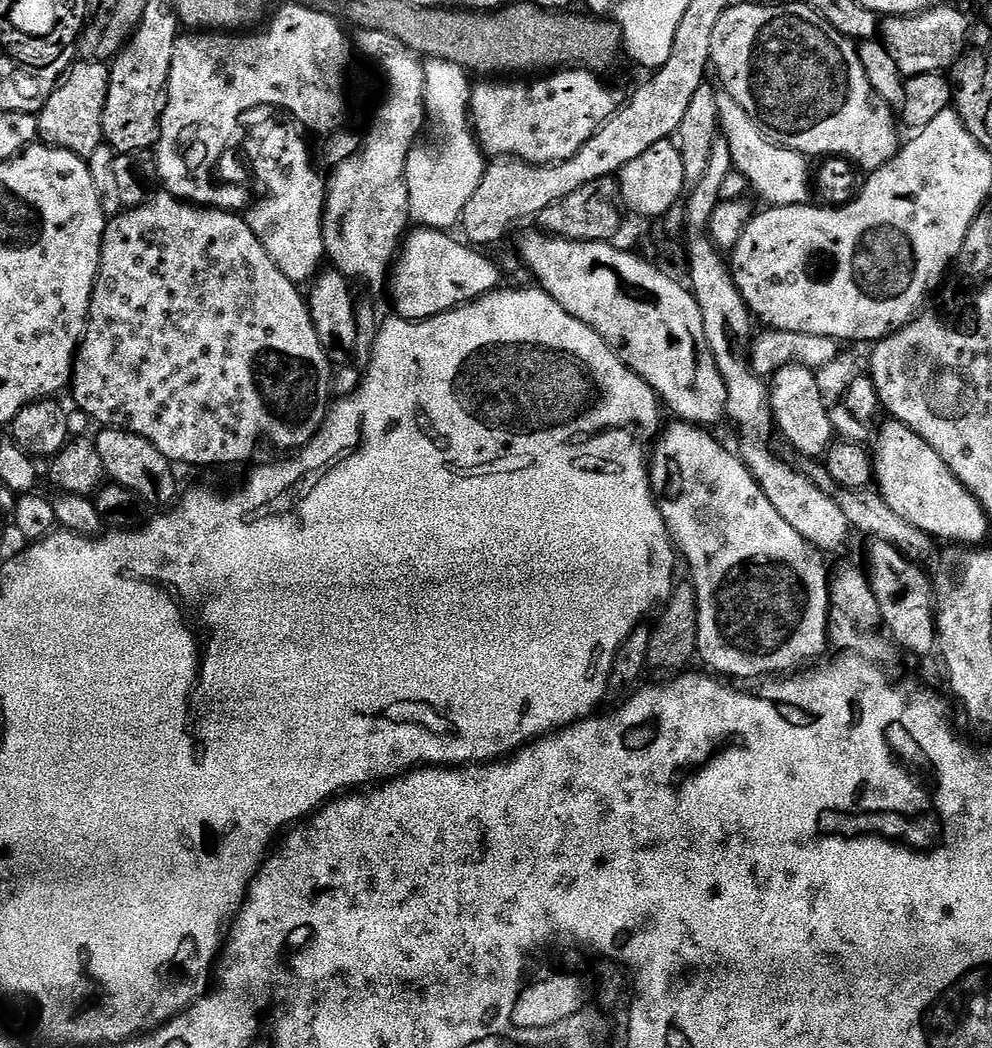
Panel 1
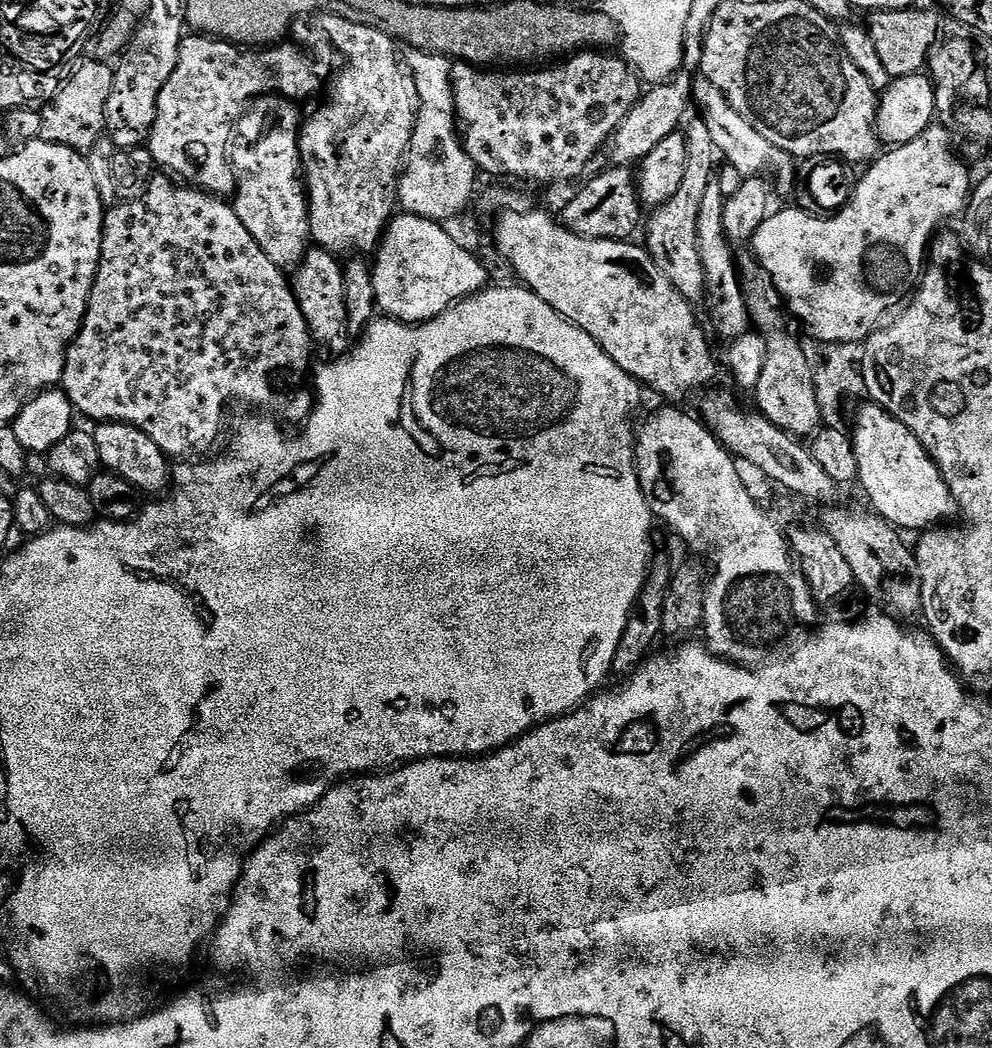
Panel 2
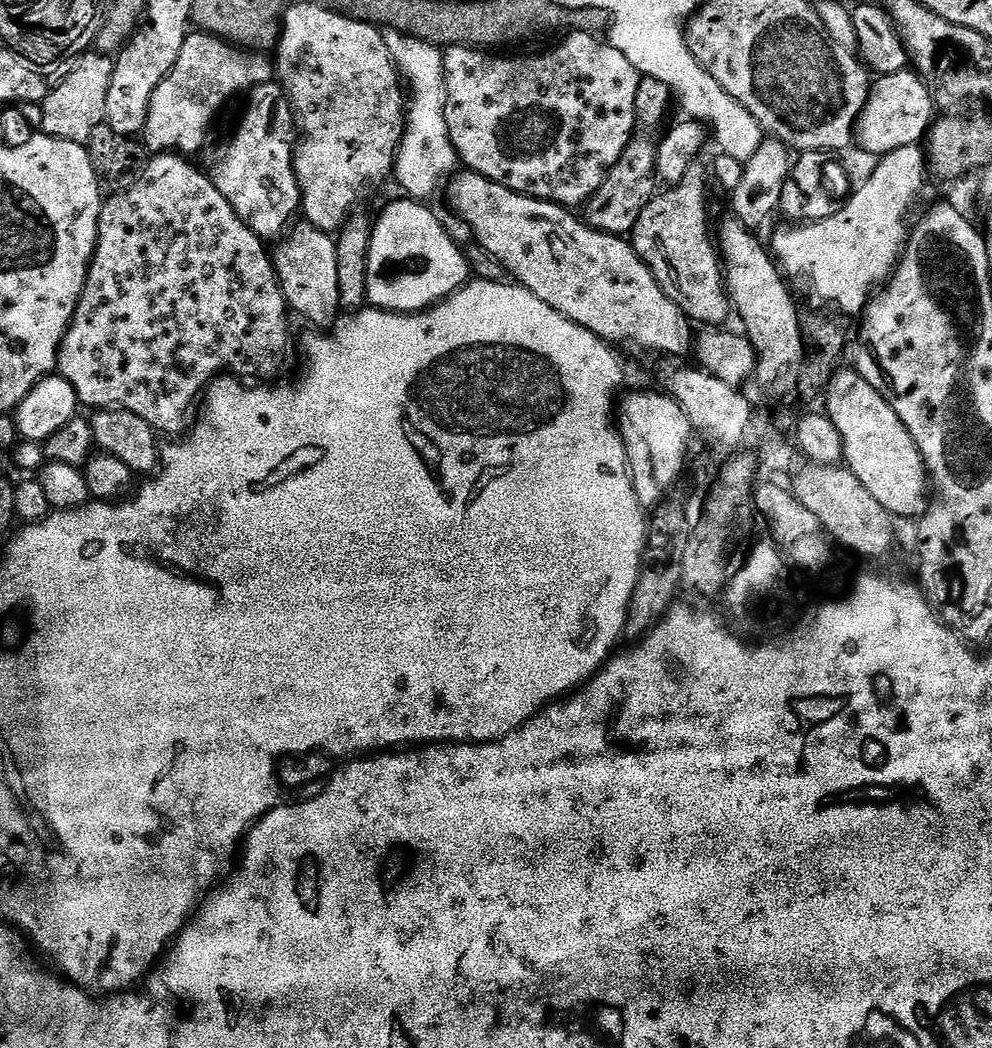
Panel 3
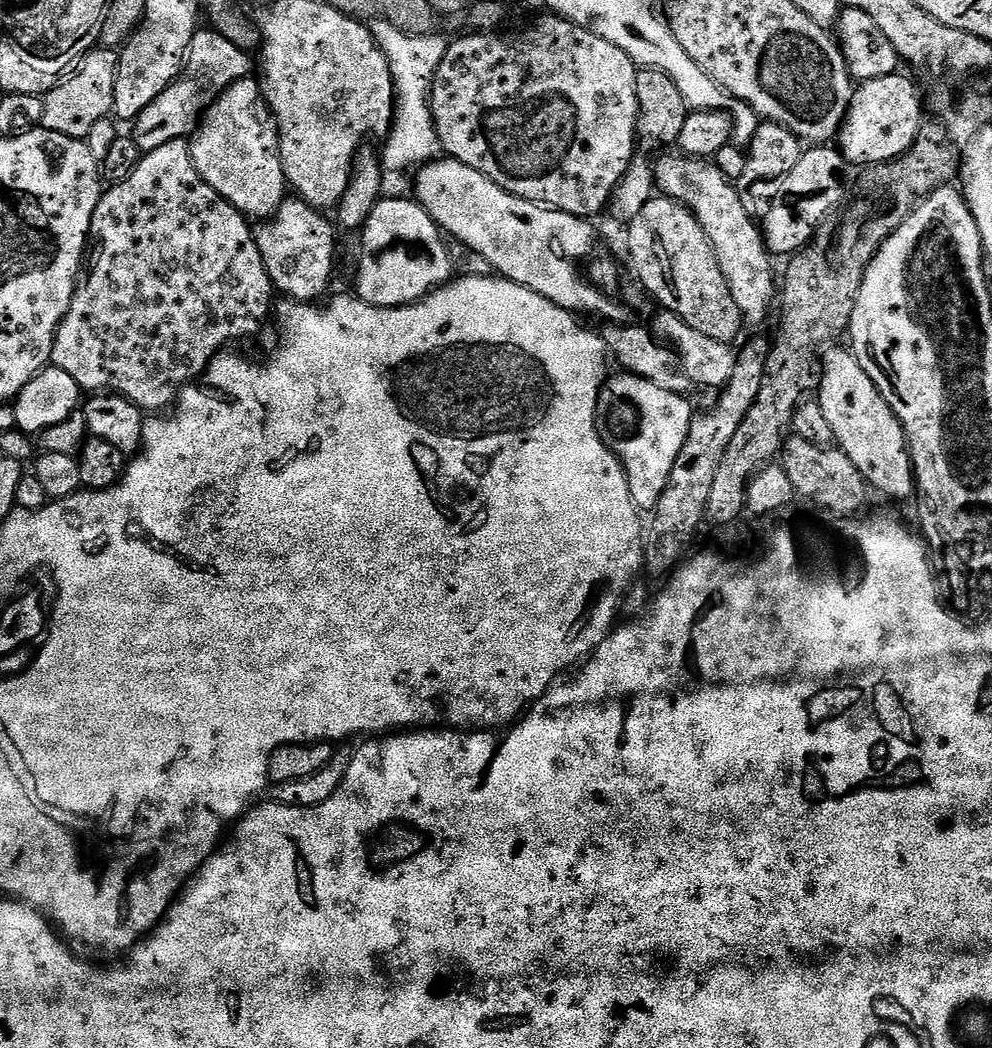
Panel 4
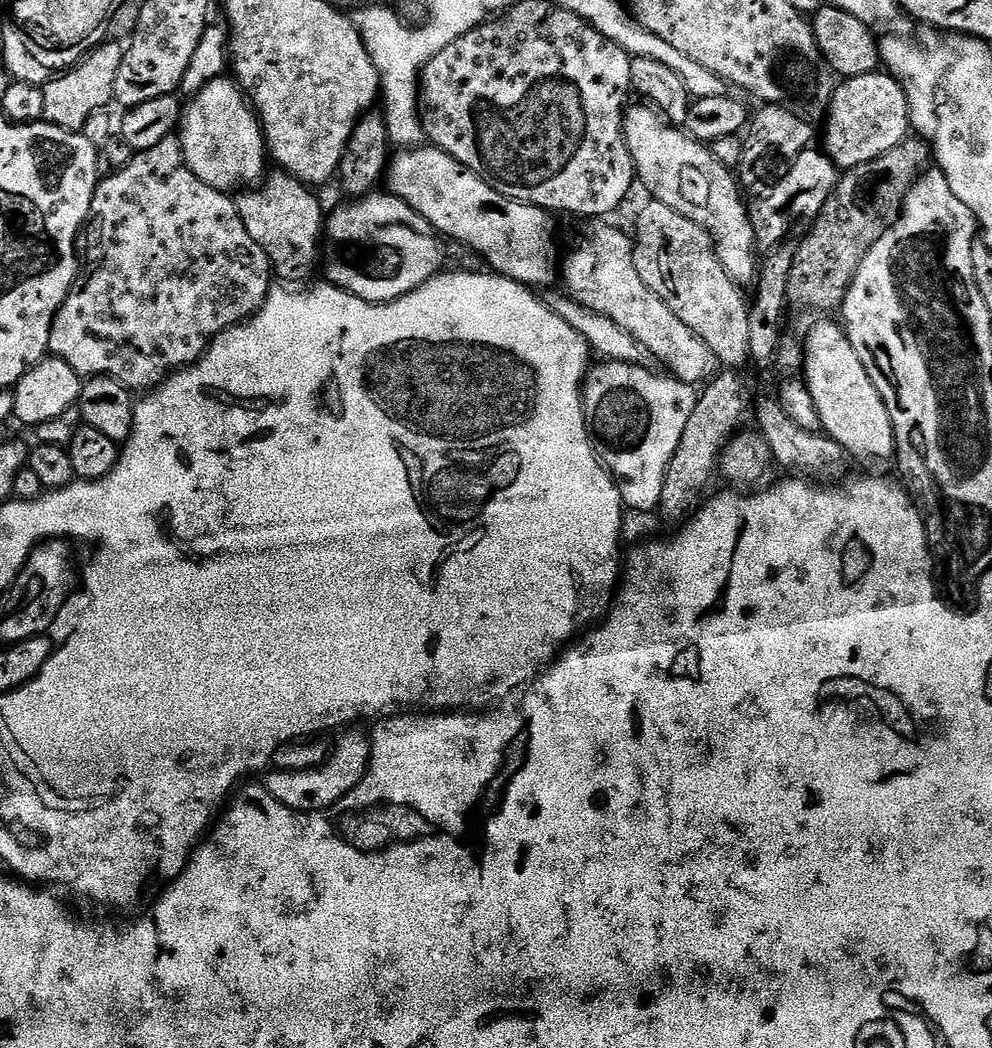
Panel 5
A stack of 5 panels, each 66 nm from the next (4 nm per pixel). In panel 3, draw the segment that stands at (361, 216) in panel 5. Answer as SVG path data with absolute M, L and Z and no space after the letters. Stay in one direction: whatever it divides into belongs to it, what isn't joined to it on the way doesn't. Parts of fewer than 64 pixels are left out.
M399 199L386 205L372 226L367 303L382 312L419 314L469 283L468 260L427 203Z

